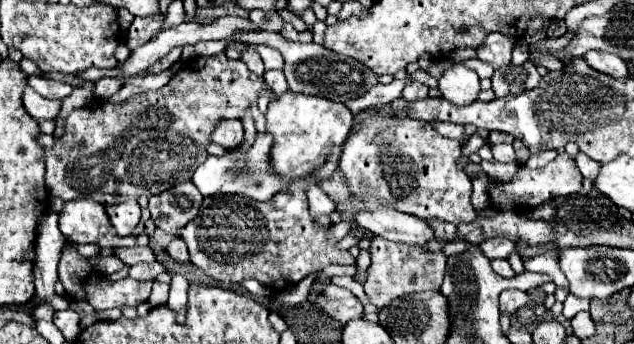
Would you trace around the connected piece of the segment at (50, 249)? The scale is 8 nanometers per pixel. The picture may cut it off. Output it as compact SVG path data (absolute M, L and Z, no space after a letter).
M49 211L41 217L39 223L39 235L37 235L39 255L33 263L33 275L35 275L35 297L39 297L41 303L51 301L55 311L63 311L69 307L69 301L55 293L57 263L63 245L65 245L65 237L59 233L57 213Z

